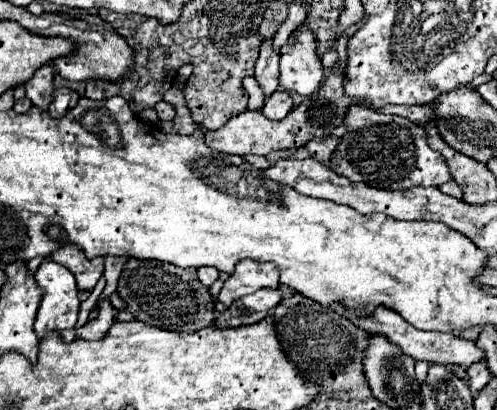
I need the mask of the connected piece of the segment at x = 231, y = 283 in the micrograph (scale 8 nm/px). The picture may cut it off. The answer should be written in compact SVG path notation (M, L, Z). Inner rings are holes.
M241 260L235 268L235 272L227 278L219 302L225 306L231 306L235 300L239 300L245 294L253 294L261 288L279 288L279 268L271 262L253 262L253 260Z

